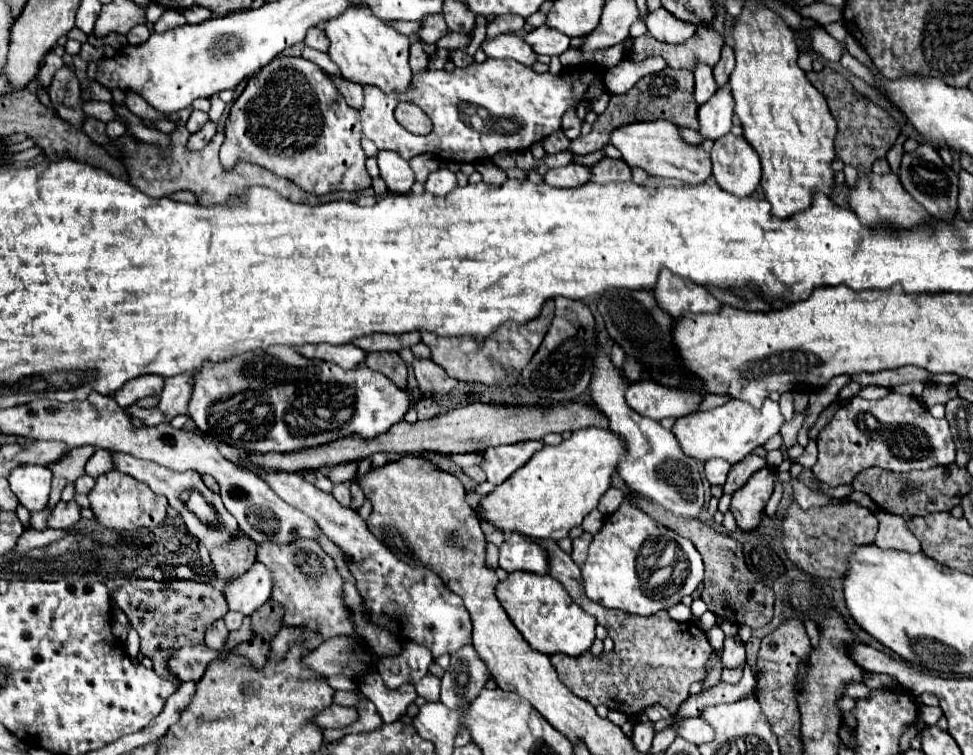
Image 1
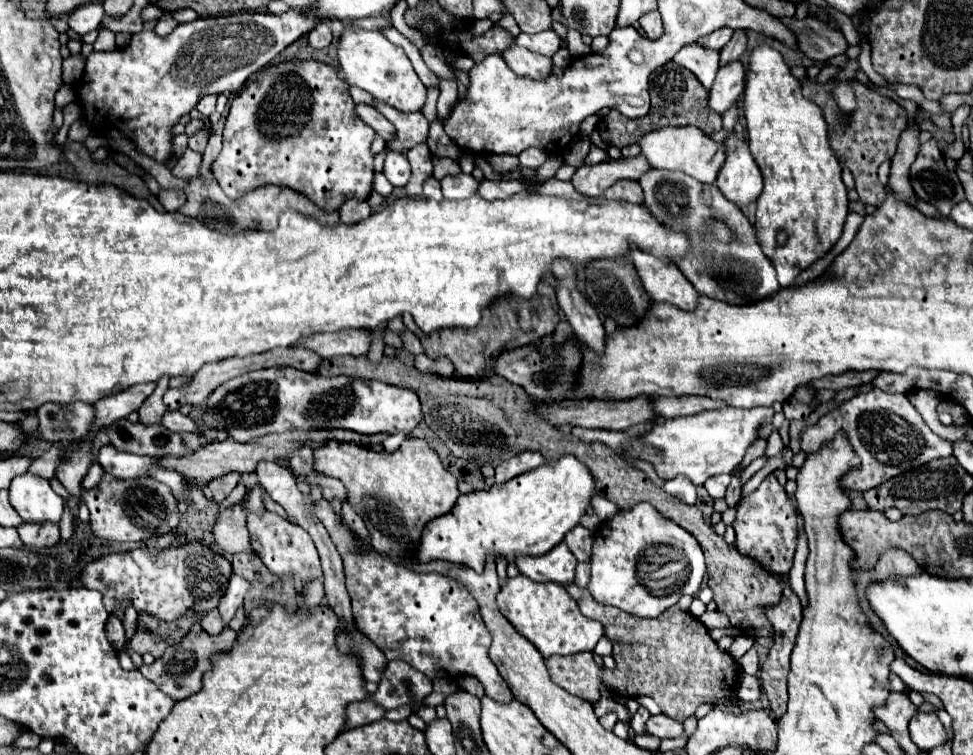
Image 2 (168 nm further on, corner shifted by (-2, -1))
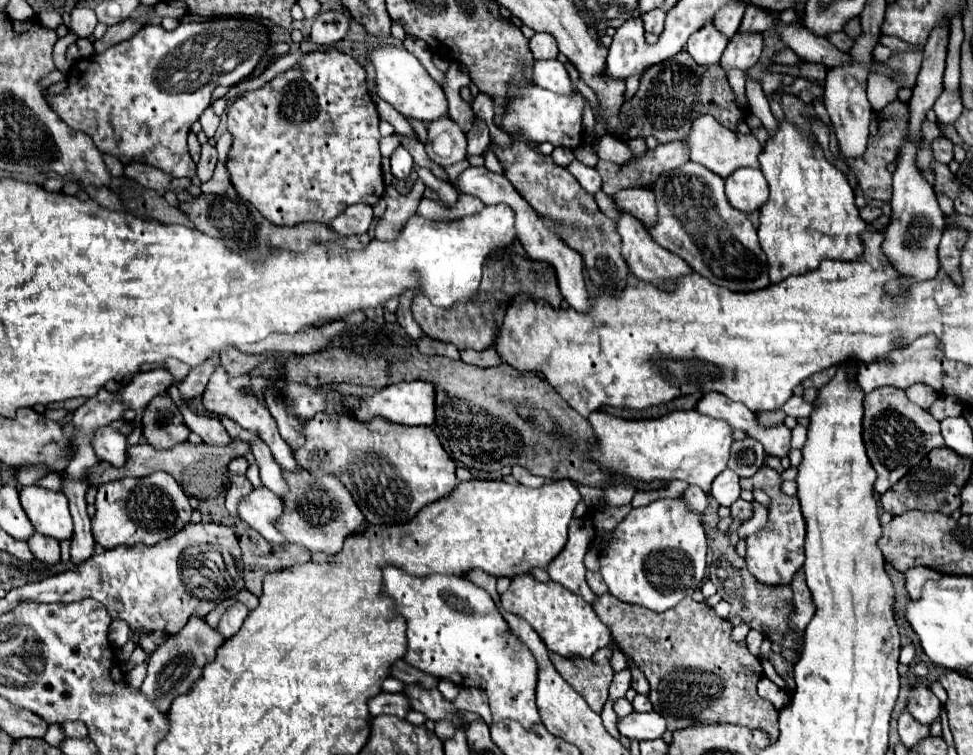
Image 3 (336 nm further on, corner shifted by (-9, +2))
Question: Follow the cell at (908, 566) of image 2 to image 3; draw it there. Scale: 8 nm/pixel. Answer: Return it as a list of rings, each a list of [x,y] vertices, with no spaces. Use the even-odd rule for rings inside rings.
[[[914,567],[914,569],[906,571],[904,577],[906,577],[906,589],[908,589],[910,597],[912,599],[920,599],[924,583],[926,581],[938,581],[942,577],[942,573],[930,569],[930,567]]]

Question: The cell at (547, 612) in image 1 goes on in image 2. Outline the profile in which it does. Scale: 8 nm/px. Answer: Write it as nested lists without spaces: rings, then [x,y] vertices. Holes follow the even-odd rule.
[[[519,574],[503,582],[501,592],[497,594],[497,606],[501,614],[515,626],[515,630],[543,654],[543,658],[549,658],[553,654],[569,656],[583,650],[591,652],[603,636],[601,622],[585,618],[577,602],[557,582],[537,584],[531,578]]]

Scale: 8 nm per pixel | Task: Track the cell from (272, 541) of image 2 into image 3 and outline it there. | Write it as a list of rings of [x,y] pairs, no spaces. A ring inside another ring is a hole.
[[[264,485],[258,489],[252,489],[250,495],[246,495],[238,503],[238,515],[244,519],[252,529],[256,529],[266,541],[270,543],[284,543],[282,533],[274,527],[274,521],[282,513],[282,501],[278,495],[274,495]]]

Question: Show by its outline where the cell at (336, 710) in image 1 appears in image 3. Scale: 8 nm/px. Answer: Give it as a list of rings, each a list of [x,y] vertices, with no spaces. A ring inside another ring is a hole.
[[[380,693],[370,703],[372,717],[376,715],[396,715],[398,719],[404,719],[406,713],[412,709],[410,699],[404,693]]]

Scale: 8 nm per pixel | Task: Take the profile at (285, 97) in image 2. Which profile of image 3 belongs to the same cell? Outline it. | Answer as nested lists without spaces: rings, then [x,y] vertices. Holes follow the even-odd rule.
[[[332,51],[306,53],[292,69],[276,75],[264,87],[236,97],[228,113],[228,131],[234,137],[226,167],[236,193],[250,201],[270,223],[294,227],[316,221],[328,223],[346,207],[356,203],[376,205],[384,195],[380,169],[378,111],[366,87],[366,71],[350,55]],[[324,123],[334,123],[334,133],[326,133]]]

